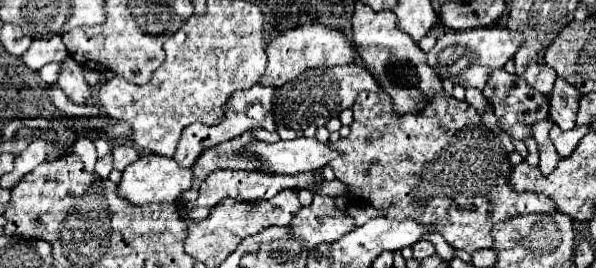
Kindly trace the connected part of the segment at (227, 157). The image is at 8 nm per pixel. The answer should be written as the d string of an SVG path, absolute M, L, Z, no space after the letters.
M247 131L247 133L243 133L241 137L237 137L237 139L231 139L231 141L227 141L227 143L221 143L221 145L217 145L217 147L211 147L211 149L205 149L203 153L201 153L201 157L195 161L195 167L193 167L193 187L189 189L189 191L185 191L183 195L181 195L181 199L185 199L185 201L191 201L191 199L195 199L197 195L197 189L199 189L199 185L201 185L201 181L209 175L209 173L213 173L215 169L225 169L225 167L239 167L241 169L241 163L243 163L243 169L255 169L257 171L257 165L259 165L259 161L255 161L255 159L243 159L241 161L241 157L235 157L235 151L239 151L243 145L247 145L247 143L251 143L253 141L253 135Z

